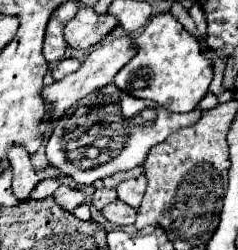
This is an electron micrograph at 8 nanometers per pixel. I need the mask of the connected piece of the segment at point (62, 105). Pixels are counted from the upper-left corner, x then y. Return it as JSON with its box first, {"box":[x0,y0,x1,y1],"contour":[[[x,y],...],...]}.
{"box":[41,35,135,119],"contour":[[[125,35],[121,39],[115,39],[115,41],[109,41],[109,43],[103,43],[101,47],[93,49],[89,53],[89,57],[85,59],[85,63],[81,65],[79,71],[67,75],[65,79],[49,85],[49,87],[43,87],[41,91],[41,97],[43,101],[49,105],[49,113],[51,113],[51,119],[61,119],[73,105],[77,105],[83,97],[87,97],[89,93],[109,85],[113,81],[113,77],[119,73],[121,67],[125,67],[129,63],[129,59],[135,55],[135,49],[131,47],[133,45],[133,39],[131,35]]]}

